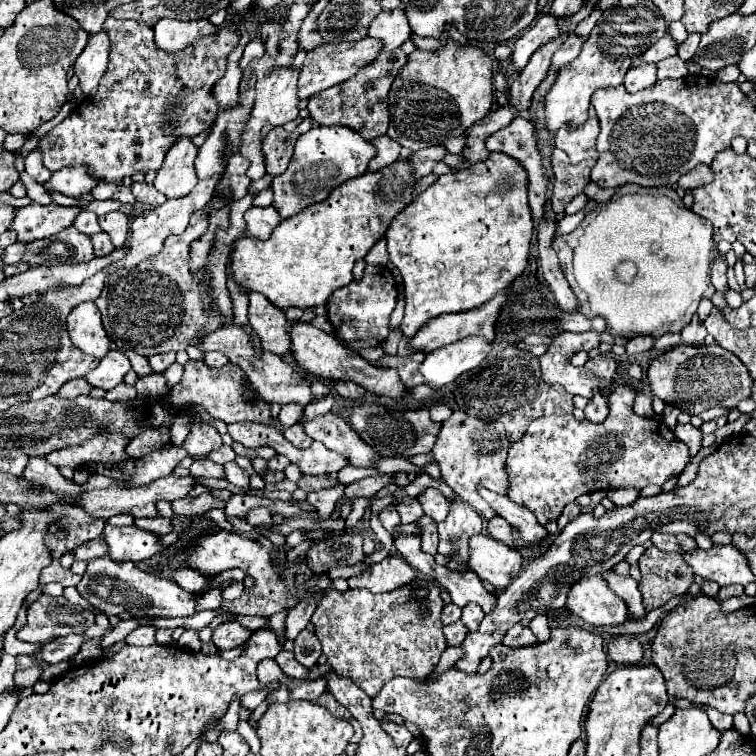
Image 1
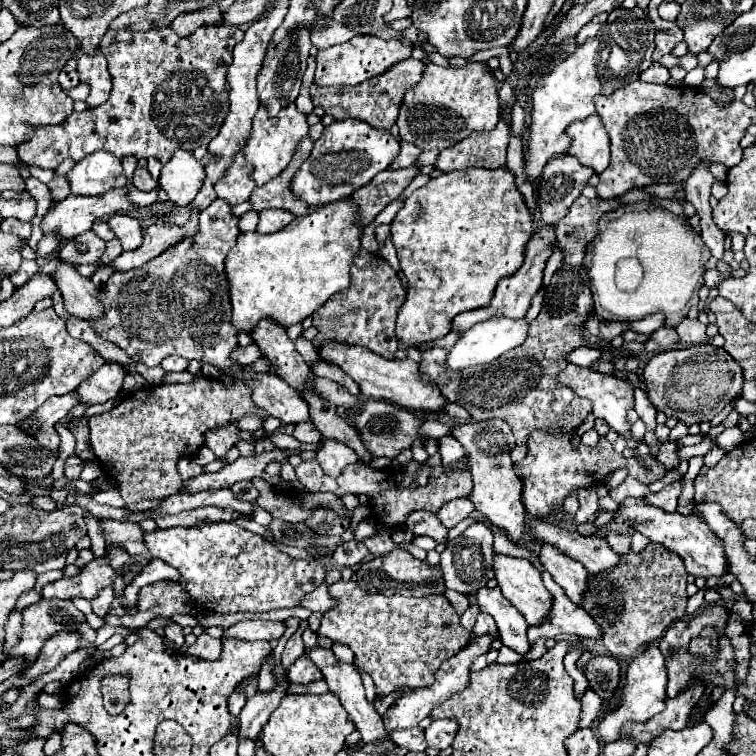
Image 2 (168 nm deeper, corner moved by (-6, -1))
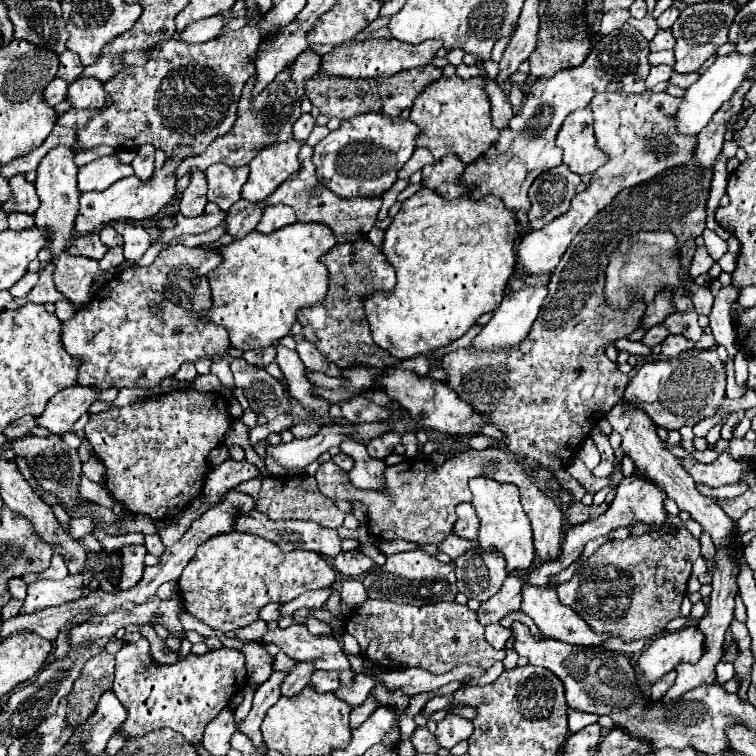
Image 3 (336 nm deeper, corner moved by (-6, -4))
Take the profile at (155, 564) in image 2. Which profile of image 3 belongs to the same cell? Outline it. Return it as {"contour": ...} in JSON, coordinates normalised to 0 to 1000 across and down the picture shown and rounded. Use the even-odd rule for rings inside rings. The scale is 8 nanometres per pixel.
{"contour":[[[163,721],[157,726],[160,734],[160,766],[157,766],[157,779],[173,779],[176,774],[184,771],[192,747],[189,747],[189,737],[192,737],[192,726],[189,721]]]}

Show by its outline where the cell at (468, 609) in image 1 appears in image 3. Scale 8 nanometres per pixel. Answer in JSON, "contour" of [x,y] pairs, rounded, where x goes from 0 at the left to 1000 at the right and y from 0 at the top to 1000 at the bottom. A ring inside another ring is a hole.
{"contour":[[[660,824],[642,829],[642,843],[652,858],[665,858],[668,848],[676,843],[676,832],[665,832]]]}

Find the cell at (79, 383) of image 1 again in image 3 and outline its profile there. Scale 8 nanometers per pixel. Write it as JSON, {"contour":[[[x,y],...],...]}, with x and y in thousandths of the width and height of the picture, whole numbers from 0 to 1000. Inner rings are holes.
{"contour":[[[28,552],[25,557],[17,557],[7,570],[4,570],[4,575],[9,578],[9,581],[28,581],[28,578],[33,578],[44,565],[46,565],[49,560],[46,560],[46,552]]]}

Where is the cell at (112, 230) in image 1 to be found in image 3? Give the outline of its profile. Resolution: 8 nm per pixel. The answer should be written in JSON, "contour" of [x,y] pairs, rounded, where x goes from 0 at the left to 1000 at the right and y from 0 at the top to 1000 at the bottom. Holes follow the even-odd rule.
{"contour":[[[155,292],[149,295],[152,306],[157,306],[165,316],[165,343],[173,343],[173,345],[184,345],[189,340],[189,335],[197,329],[200,324],[200,316],[197,316],[197,308],[184,298],[184,295],[176,295],[176,292]]]}

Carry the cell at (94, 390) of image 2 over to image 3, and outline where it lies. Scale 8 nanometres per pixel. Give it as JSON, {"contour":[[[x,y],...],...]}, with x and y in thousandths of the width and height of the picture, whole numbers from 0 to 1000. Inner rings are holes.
{"contour":[[[104,509],[83,515],[73,525],[67,525],[62,541],[52,549],[49,562],[65,567],[70,575],[89,573],[97,565],[97,560],[118,544],[118,536],[128,530],[128,520],[128,515]]]}

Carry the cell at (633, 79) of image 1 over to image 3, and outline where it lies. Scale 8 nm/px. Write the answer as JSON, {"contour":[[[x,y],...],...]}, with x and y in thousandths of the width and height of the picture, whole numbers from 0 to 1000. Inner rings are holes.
{"contour":[[[885,86],[861,89],[861,97],[858,97],[858,102],[856,102],[856,115],[864,118],[864,115],[866,115],[869,110],[874,110],[874,107],[885,107],[888,97],[890,97],[890,91],[888,91]]]}

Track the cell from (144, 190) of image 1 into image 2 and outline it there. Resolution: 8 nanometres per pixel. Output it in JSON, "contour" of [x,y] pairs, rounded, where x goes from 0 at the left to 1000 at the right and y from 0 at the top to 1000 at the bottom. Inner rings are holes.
{"contour":[[[181,222],[179,225],[176,243],[181,246],[181,251],[189,251],[189,254],[200,254],[202,249],[208,249],[208,241],[200,235],[200,230],[194,228],[194,222]]]}

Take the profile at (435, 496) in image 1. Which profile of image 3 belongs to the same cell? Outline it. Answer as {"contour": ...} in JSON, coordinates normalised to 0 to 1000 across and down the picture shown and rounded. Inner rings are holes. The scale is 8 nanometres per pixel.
{"contour":[[[610,665],[604,671],[604,692],[602,692],[602,708],[612,713],[631,713],[631,700],[634,700],[634,684],[628,681],[628,673],[623,665]]]}

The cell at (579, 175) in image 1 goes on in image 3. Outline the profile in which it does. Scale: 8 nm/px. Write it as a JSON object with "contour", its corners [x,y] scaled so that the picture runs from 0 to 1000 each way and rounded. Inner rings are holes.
{"contour":[[[739,218],[710,234],[700,250],[702,276],[697,279],[702,303],[716,303],[721,295],[745,284],[761,261],[761,247],[769,234],[755,229],[750,218]]]}

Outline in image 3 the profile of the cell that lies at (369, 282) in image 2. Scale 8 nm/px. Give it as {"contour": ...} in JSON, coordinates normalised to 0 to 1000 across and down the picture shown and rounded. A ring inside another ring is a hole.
{"contour":[[[472,316],[467,321],[443,324],[425,340],[425,345],[435,358],[435,385],[425,401],[396,409],[393,425],[401,430],[403,448],[419,456],[419,462],[451,488],[467,483],[512,488],[525,483],[528,475],[517,472],[512,464],[499,462],[488,440],[488,427],[480,417],[480,393],[491,390],[499,382],[520,385],[522,380],[522,358],[509,345],[504,329],[496,327],[488,316]]]}

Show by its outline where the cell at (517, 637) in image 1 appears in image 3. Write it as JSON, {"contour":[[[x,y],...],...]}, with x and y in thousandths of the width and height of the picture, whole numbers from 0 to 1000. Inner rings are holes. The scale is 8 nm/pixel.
{"contour":[[[753,938],[750,942],[751,947],[751,962],[757,970],[767,967],[776,959],[784,958],[791,954],[791,946],[771,943]]]}

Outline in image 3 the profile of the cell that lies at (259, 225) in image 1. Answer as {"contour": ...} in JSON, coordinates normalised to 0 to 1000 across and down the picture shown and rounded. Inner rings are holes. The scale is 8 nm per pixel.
{"contour":[[[353,271],[348,276],[348,287],[345,292],[340,295],[340,306],[343,308],[361,308],[372,300],[380,300],[380,298],[388,298],[393,292],[390,287],[390,279],[380,271]]]}

